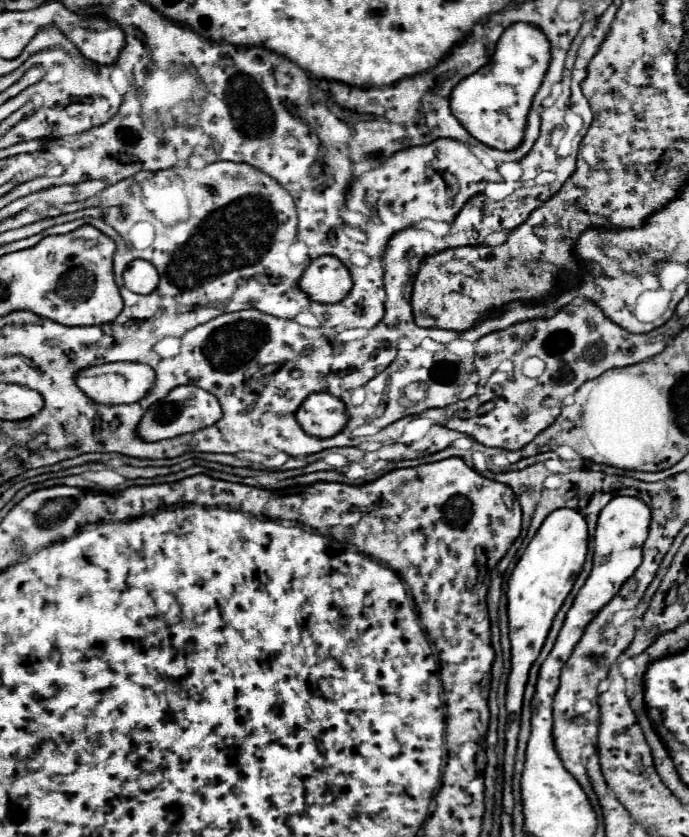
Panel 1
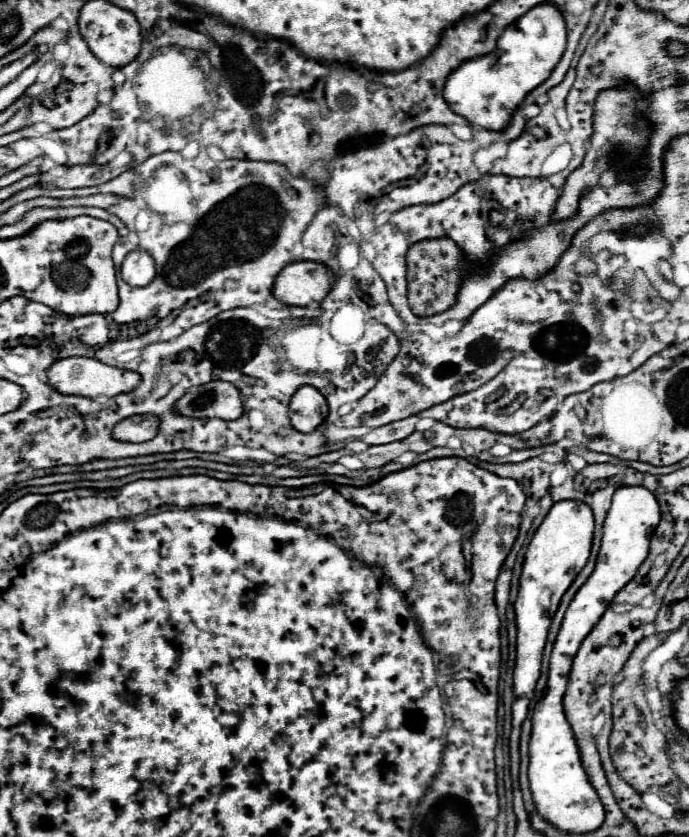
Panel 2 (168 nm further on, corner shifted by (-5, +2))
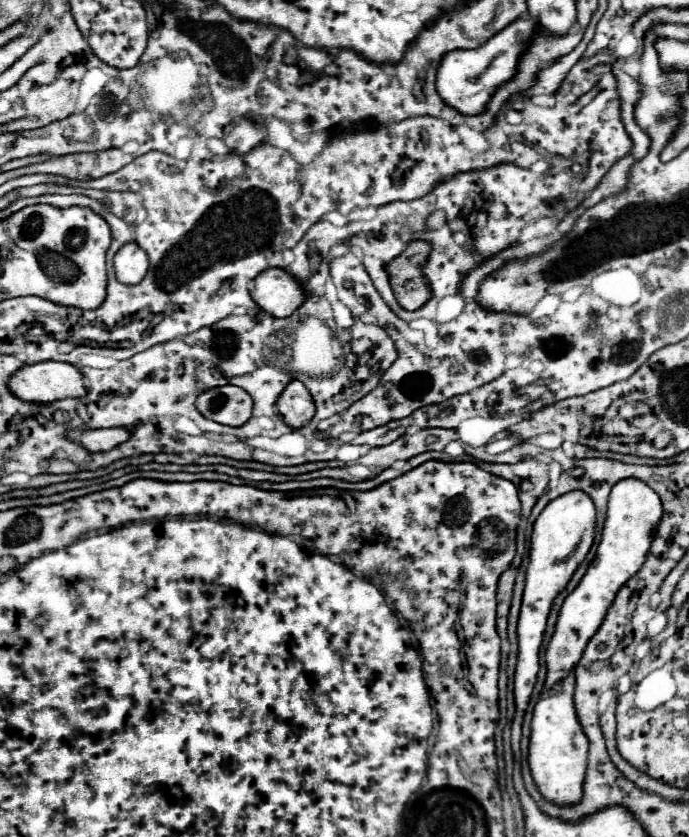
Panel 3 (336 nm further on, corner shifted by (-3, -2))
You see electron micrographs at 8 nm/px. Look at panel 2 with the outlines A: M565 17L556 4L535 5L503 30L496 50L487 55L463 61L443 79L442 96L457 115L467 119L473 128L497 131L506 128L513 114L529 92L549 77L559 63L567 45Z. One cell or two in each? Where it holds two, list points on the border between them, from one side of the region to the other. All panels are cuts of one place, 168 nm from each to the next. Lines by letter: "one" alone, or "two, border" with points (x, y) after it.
A: one

